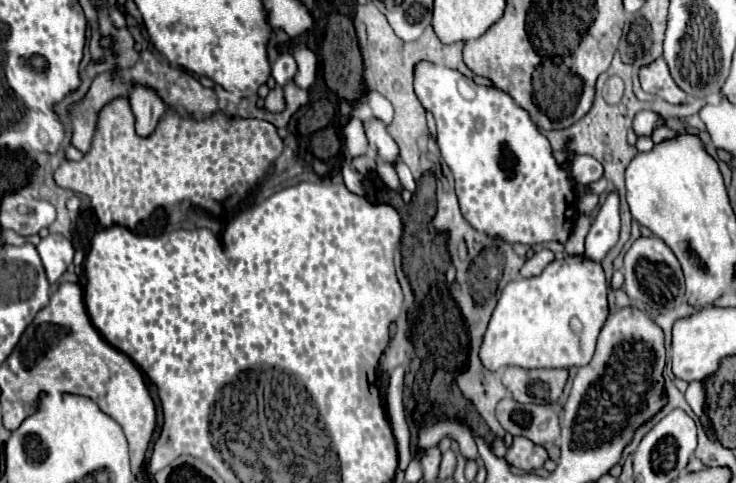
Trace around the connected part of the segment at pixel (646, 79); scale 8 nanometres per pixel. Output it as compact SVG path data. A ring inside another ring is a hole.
M660 57L652 65L640 69L640 83L646 93L654 93L672 105L684 105L688 95L674 83L666 61Z

